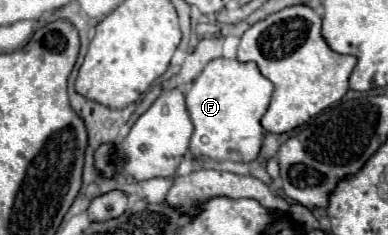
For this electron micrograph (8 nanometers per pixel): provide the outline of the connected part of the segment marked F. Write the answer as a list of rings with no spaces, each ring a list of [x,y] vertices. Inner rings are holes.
[[[236,59],[210,61],[186,93],[186,109],[194,125],[194,135],[190,137],[192,155],[236,163],[250,163],[258,159],[264,139],[260,119],[270,105],[270,97],[272,83],[254,63],[240,63]]]

